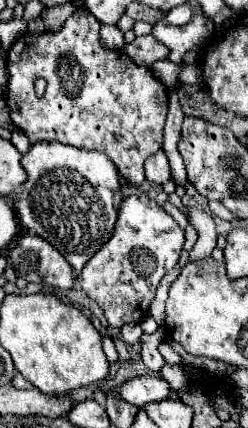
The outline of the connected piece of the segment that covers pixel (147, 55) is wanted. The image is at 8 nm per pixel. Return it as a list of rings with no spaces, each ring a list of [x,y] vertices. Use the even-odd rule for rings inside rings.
[[[143,35],[143,37],[135,37],[133,43],[125,45],[125,53],[137,61],[137,65],[153,65],[159,59],[165,59],[169,55],[169,49],[157,41],[153,35]]]

